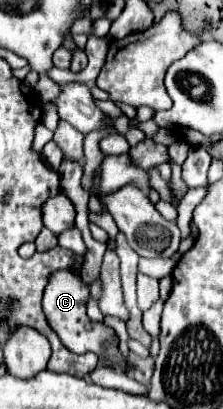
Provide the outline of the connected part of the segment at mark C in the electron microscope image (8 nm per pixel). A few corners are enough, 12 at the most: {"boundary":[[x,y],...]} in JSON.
{"boundary":[[71,271],[53,273],[43,311],[49,327],[73,353],[107,353],[115,331],[87,317],[89,285]]}

